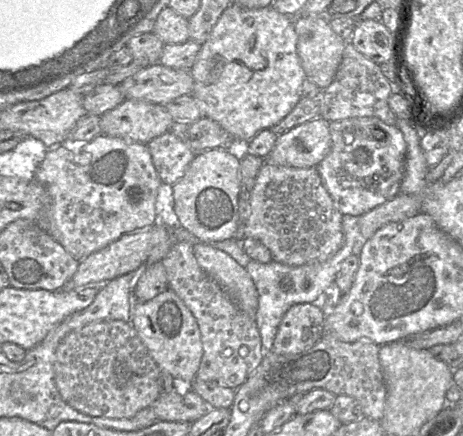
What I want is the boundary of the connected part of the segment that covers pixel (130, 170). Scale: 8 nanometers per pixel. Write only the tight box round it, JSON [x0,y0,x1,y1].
[35,135,161,261]

